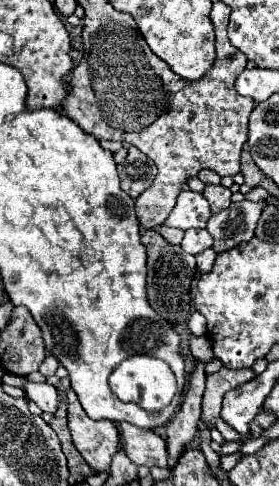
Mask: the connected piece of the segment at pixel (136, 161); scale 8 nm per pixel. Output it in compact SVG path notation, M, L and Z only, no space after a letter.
M136 147L128 149L126 159L118 165L118 177L120 177L120 187L134 199L146 191L154 177L156 177L156 165L152 159L142 155Z

